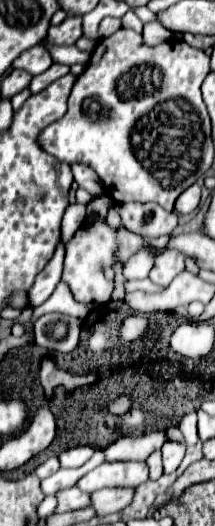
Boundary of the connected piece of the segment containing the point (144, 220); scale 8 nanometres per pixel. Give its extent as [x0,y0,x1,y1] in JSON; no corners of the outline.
[116,204,178,238]

